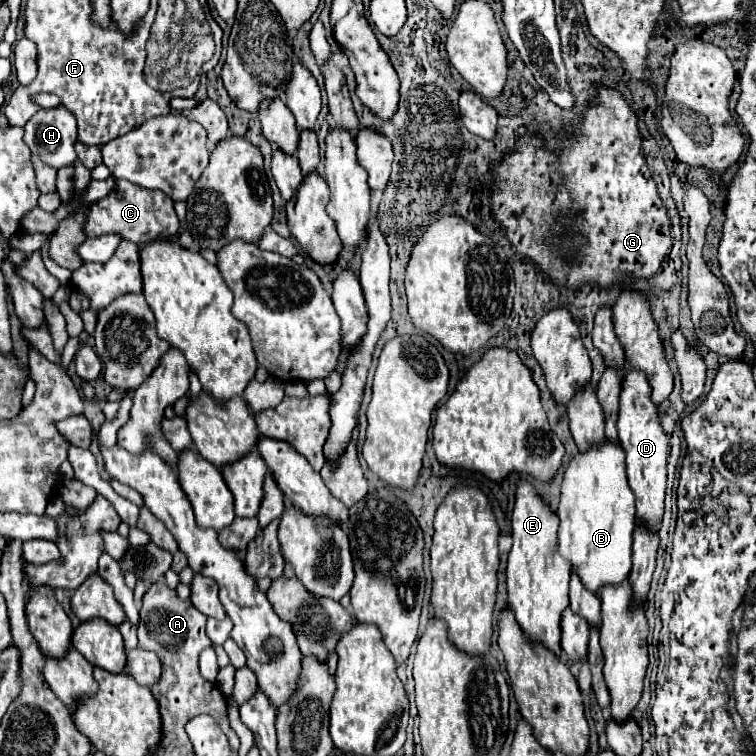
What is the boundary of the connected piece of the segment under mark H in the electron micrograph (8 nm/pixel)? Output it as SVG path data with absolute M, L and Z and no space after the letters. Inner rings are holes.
M66 107L42 109L40 113L36 113L24 127L24 141L30 147L32 155L40 157L40 161L44 161L46 165L50 165L54 169L70 167L78 159L78 155L74 151L74 145L76 145L76 119Z

